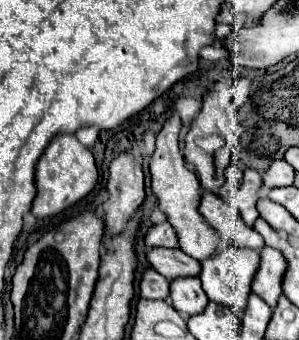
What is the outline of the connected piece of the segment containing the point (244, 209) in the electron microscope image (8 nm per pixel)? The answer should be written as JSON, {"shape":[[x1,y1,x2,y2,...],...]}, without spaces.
{"shape":[[247,169,241,185,225,197,225,203,235,207,249,225,253,225,253,221,259,217,259,211,255,209,255,203,259,199,257,195,259,187,261,187,261,175,255,169]]}

